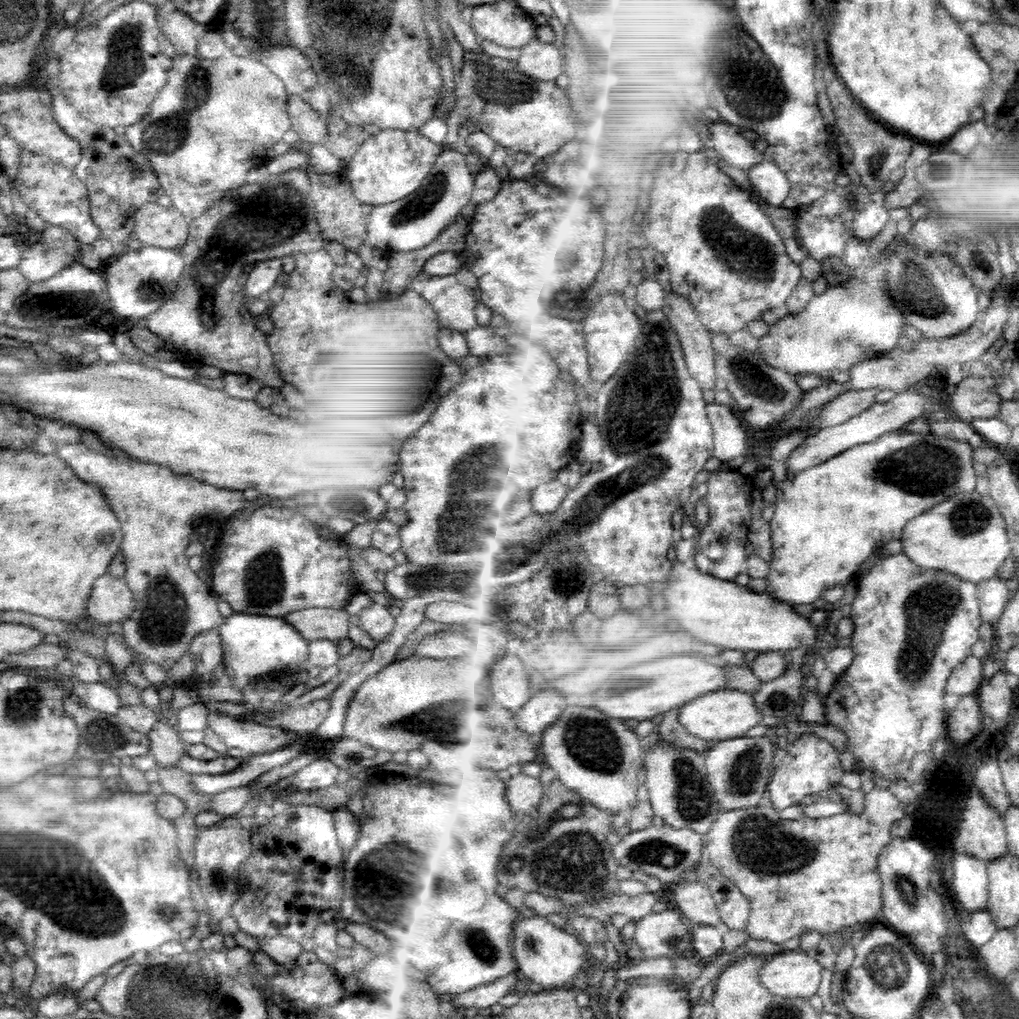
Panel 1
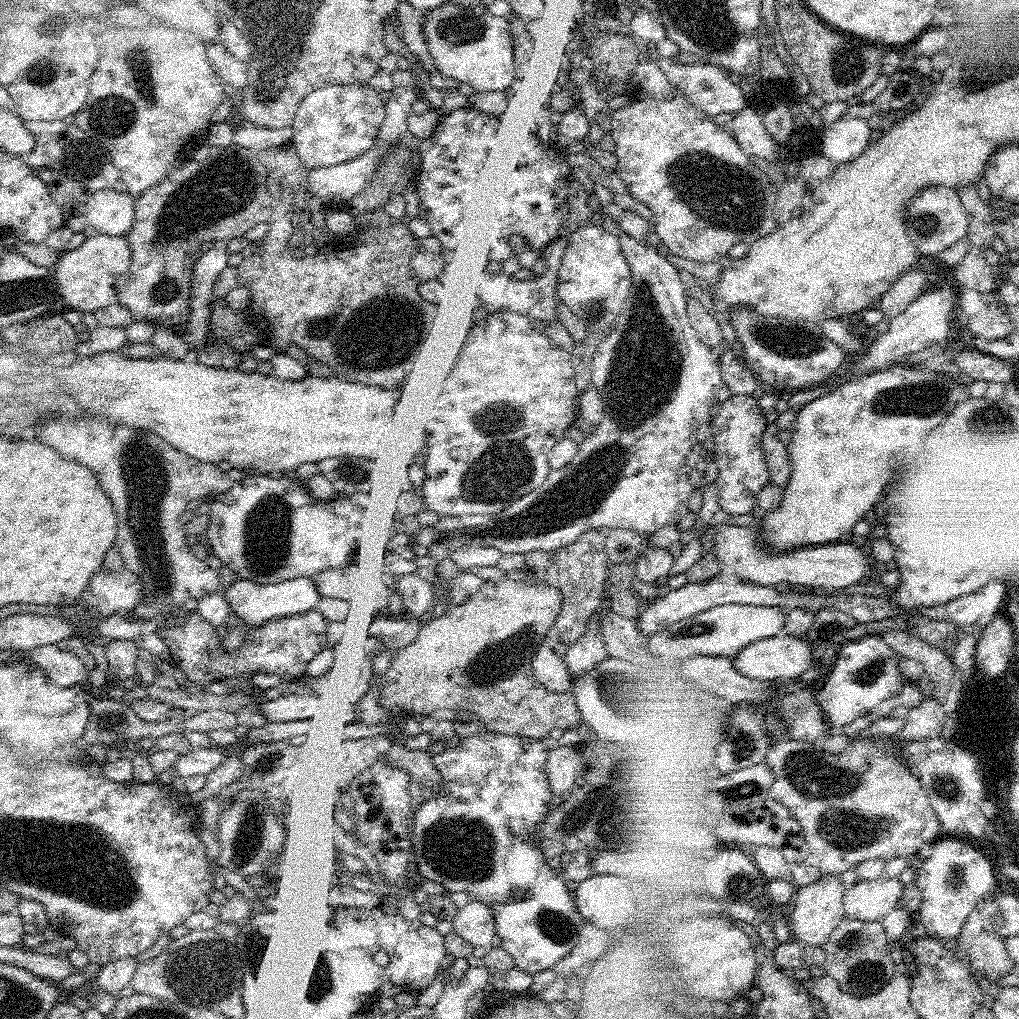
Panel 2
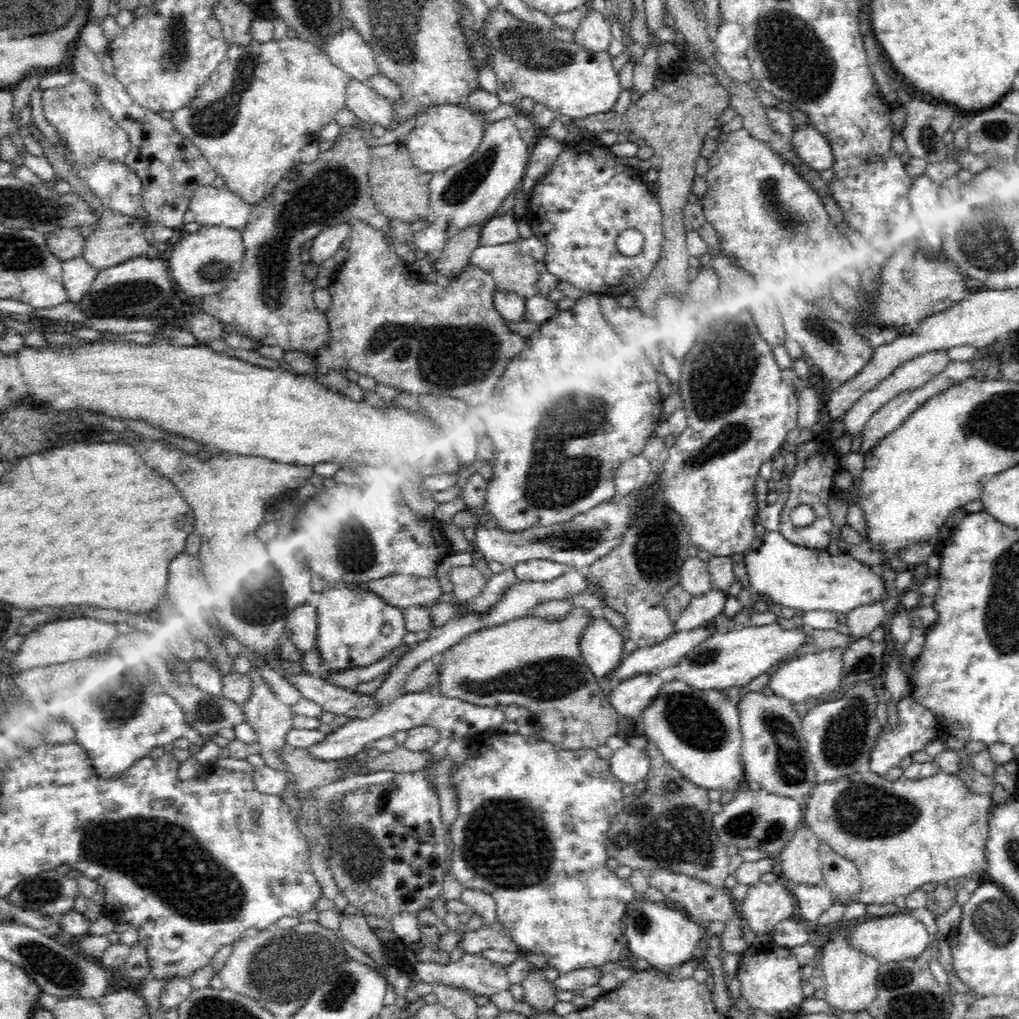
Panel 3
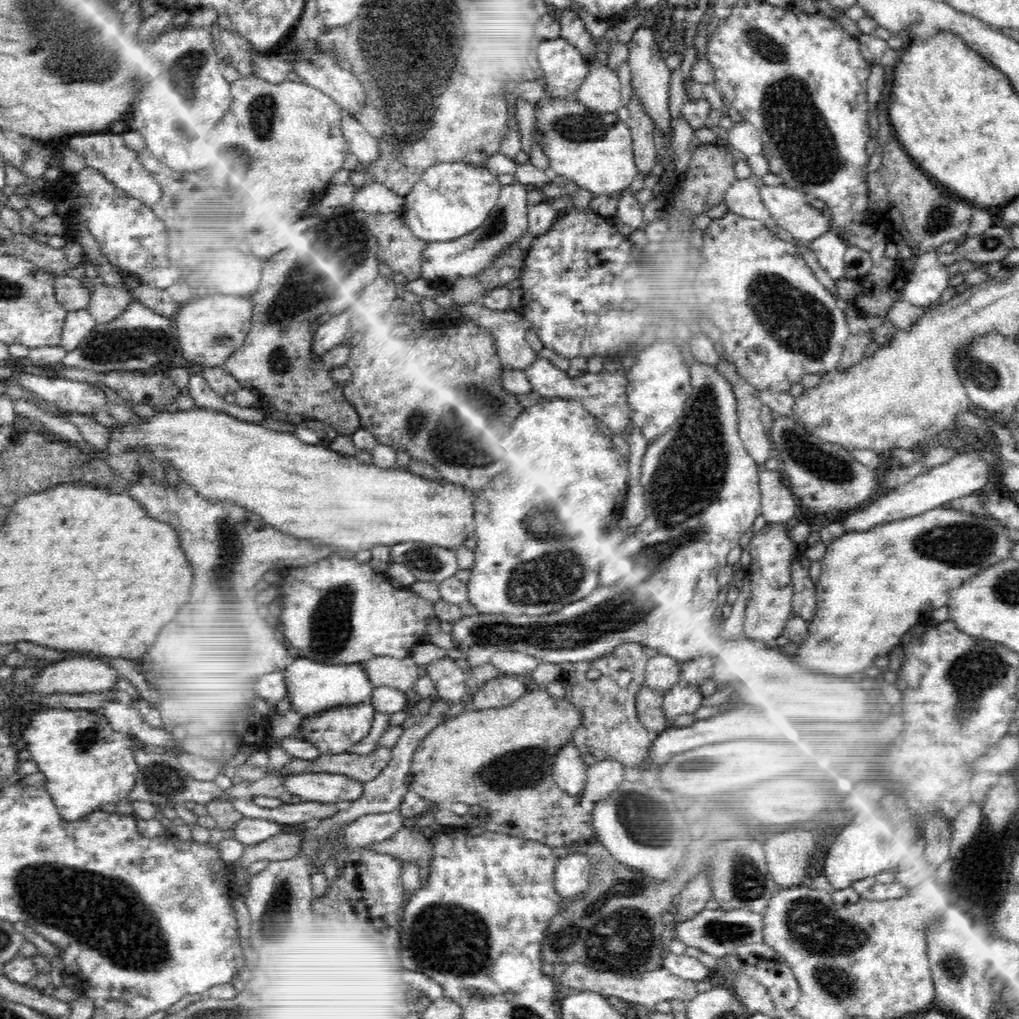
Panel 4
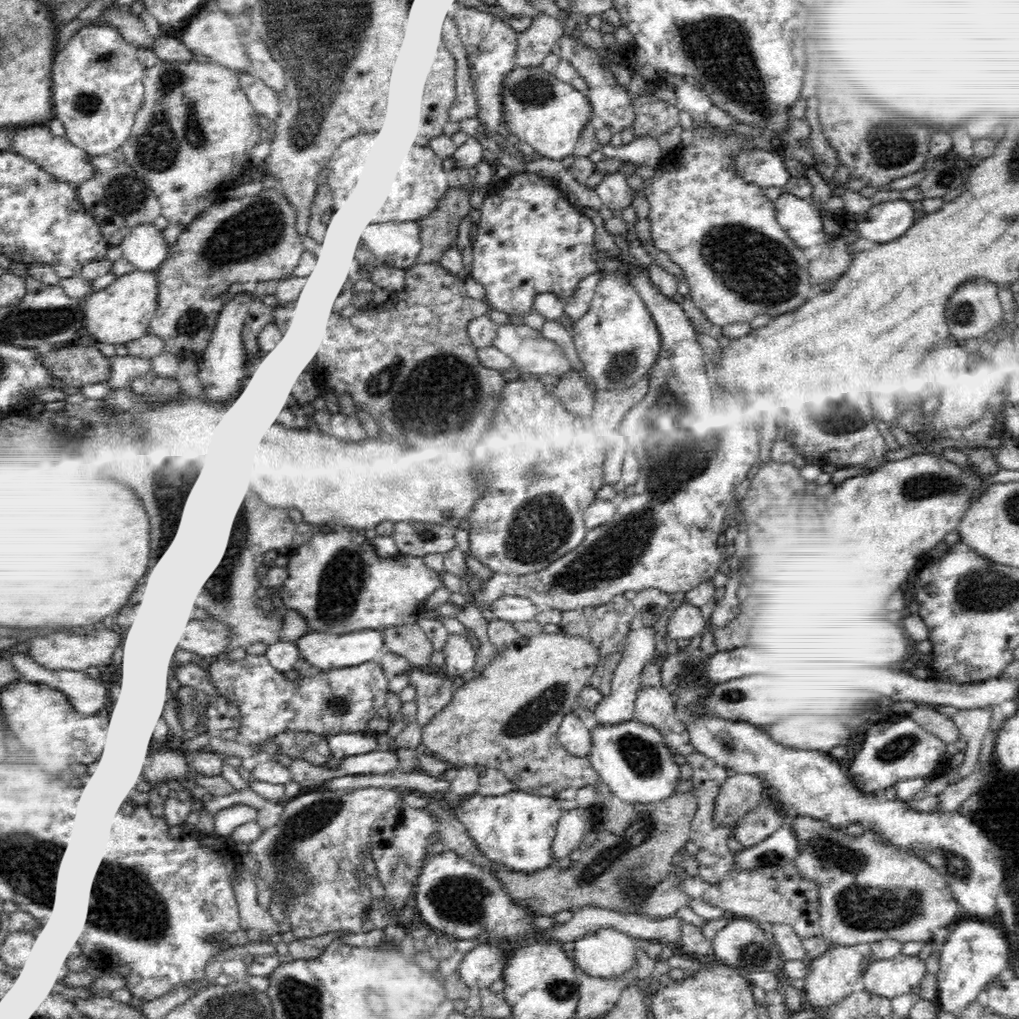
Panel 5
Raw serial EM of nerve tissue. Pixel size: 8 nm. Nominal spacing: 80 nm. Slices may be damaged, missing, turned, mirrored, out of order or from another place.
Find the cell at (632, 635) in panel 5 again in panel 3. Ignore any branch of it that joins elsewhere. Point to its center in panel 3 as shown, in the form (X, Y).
(629, 698)

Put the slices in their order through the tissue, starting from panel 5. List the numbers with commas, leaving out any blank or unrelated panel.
5, 2, 4, 1, 3

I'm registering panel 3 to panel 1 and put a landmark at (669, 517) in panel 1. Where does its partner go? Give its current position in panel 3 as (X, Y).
(755, 483)

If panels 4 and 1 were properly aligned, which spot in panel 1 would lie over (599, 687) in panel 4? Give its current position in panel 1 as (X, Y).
(542, 608)

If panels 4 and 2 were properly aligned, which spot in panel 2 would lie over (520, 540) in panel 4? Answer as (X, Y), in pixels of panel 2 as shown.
(463, 443)

